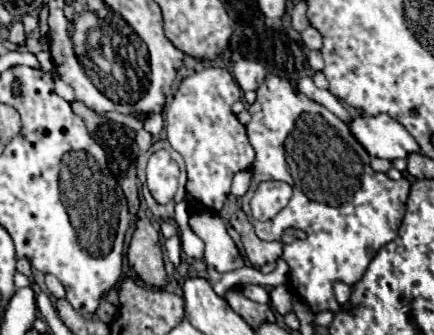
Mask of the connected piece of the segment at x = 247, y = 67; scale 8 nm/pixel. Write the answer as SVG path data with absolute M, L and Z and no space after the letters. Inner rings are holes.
M240 60L234 64L232 74L234 74L236 82L240 84L240 88L246 92L246 90L256 90L264 82L266 68L252 60Z

